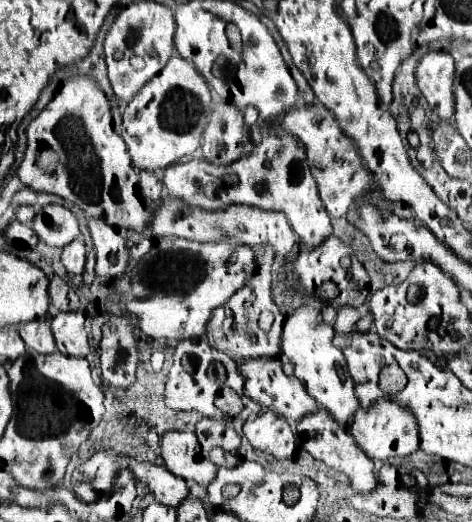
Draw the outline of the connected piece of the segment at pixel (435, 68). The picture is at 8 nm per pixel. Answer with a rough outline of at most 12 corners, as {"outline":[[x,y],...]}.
{"outline":[[428,52],[416,66],[430,110],[454,116],[454,58]]}

